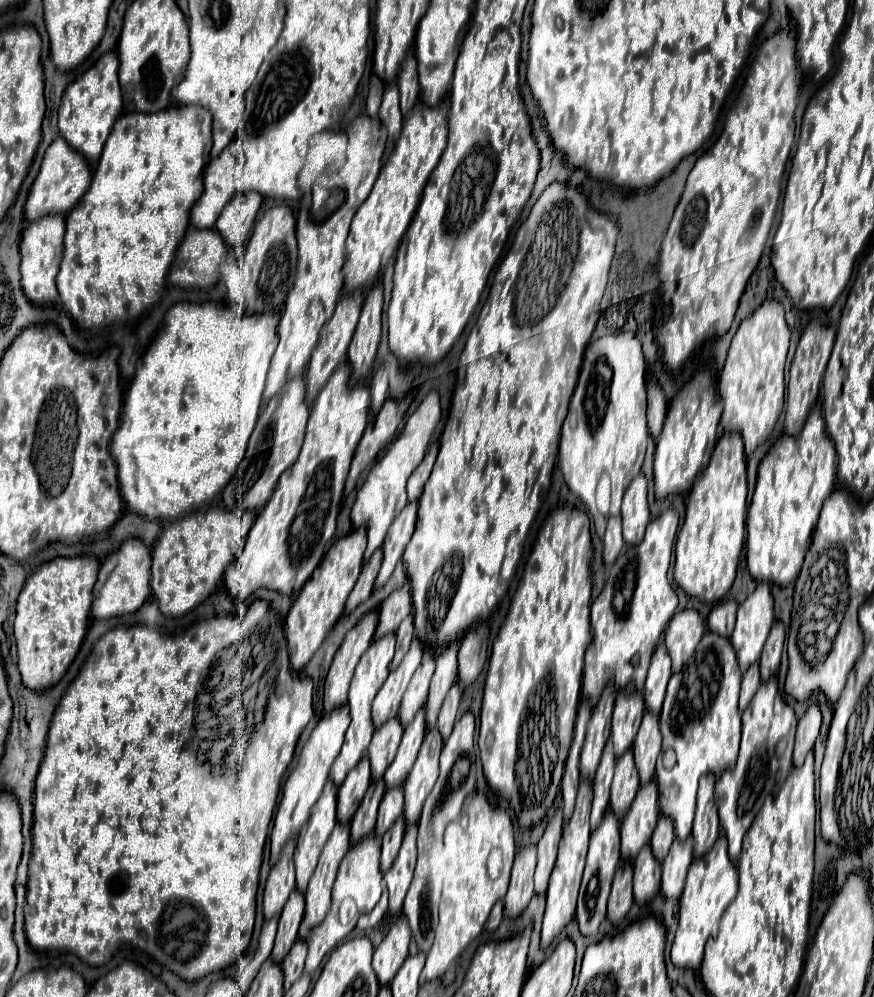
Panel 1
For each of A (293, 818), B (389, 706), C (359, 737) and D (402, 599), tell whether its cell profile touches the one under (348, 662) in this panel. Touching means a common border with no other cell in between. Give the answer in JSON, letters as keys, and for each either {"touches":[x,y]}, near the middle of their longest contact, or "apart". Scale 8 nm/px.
{"A":{"touches":[335,707]},"B":"apart","C":{"touches":[354,670]},"D":{"touches":[377,623]}}

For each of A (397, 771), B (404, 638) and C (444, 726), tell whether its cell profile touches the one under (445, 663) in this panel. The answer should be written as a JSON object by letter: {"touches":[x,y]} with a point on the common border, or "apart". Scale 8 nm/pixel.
{"A":{"touches":[425,718]},"B":"apart","C":{"touches":[443,701]}}

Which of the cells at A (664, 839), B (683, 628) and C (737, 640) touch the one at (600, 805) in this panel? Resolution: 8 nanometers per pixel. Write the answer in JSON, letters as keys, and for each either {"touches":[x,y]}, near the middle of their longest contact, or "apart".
{"A":"apart","B":"apart","C":"apart"}

